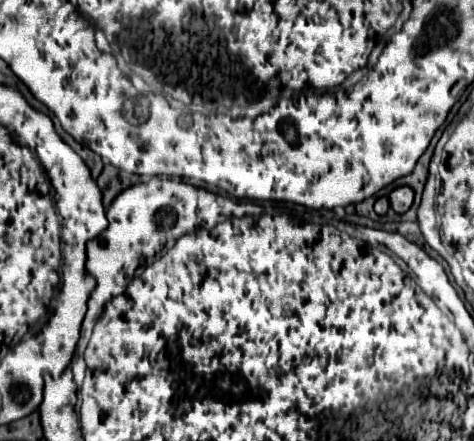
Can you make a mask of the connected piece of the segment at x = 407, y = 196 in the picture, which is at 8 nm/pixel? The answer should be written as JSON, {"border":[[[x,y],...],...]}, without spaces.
{"border":[[[398,187],[398,189],[394,189],[394,191],[388,195],[388,199],[390,199],[390,207],[392,207],[398,215],[402,215],[402,213],[406,213],[406,211],[410,209],[412,199],[414,199],[414,191],[412,191],[410,187]]]}

